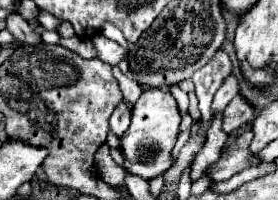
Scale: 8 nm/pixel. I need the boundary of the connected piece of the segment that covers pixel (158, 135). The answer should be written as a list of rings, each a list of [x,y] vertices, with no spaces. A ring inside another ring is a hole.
[[[150,88],[142,92],[138,102],[132,110],[132,124],[120,138],[120,150],[126,158],[126,170],[152,180],[154,176],[166,172],[170,168],[170,152],[178,140],[178,126],[180,126],[180,112],[174,96],[168,90]]]

